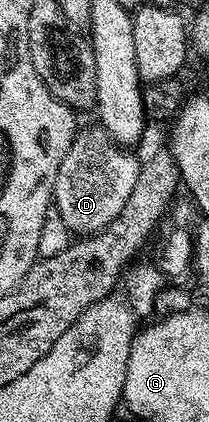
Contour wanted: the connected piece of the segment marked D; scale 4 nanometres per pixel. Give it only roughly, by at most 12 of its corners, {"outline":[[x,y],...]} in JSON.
{"outline":[[99,127],[62,159],[54,207],[71,234],[120,213],[141,160]]}

